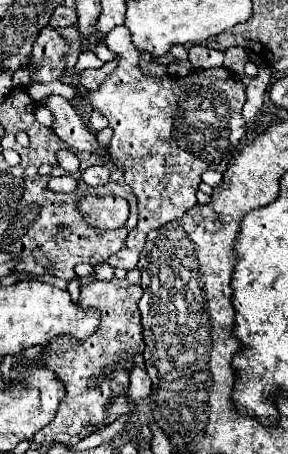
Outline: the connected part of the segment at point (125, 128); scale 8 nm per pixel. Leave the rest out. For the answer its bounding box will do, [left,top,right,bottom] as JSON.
[28,25,256,271]

